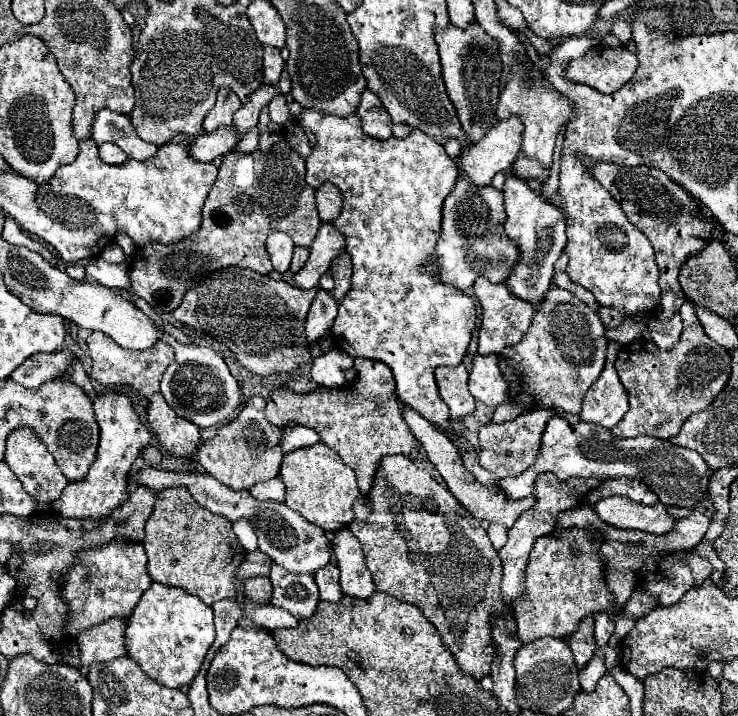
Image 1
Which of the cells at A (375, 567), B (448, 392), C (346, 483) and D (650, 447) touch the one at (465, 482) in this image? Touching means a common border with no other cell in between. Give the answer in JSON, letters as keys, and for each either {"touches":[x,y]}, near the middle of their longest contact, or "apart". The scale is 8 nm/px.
{"A":{"touches":[461,504]},"B":"apart","C":"apart","D":{"touches":[512,497]}}

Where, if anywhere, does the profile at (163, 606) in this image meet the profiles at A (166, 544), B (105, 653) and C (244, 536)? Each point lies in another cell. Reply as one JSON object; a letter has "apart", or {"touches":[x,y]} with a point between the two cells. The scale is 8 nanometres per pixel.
{"A":{"touches":[184,591]},"B":{"touches":[125,635]},"C":"apart"}

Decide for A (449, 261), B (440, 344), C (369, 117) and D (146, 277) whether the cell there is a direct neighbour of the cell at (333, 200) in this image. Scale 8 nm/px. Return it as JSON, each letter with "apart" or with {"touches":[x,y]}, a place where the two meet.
{"A":"apart","B":{"touches":[340,197]},"C":"apart","D":{"touches":[316,208]}}

